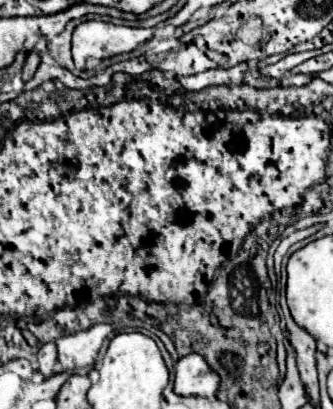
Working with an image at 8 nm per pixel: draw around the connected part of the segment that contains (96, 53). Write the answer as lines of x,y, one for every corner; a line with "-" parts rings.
88,20
72,34
72,58
78,70
86,68
88,58
104,60
136,50
154,36
156,28
126,28
112,22

